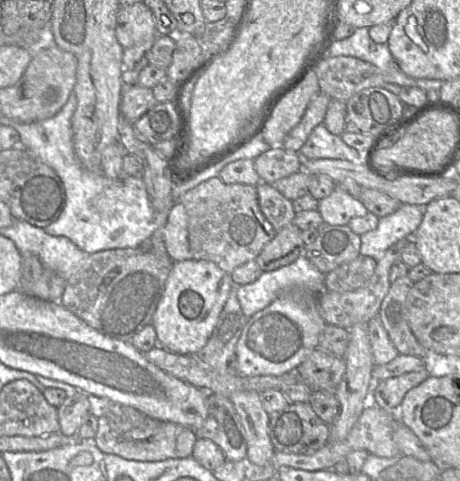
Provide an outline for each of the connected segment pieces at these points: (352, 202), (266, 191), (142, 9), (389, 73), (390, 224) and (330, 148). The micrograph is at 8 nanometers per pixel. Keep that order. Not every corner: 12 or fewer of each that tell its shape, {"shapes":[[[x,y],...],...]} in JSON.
{"shapes":[[[337,184],[318,200],[324,222],[347,225],[368,213],[358,198]],[[271,184],[255,187],[259,207],[276,232],[292,223],[291,200]],[[144,2],[121,6],[116,37],[124,49],[158,36]],[[369,28],[335,40],[330,57],[351,56],[378,67],[385,83],[439,90],[442,80],[411,78],[388,44],[375,43]],[[401,204],[360,235],[360,254],[380,260],[418,229],[426,205]],[[323,123],[298,151],[303,159],[361,163],[358,150]]]}

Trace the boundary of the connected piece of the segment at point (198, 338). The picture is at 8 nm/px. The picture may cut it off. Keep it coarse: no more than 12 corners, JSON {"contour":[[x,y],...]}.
{"contour":[[212,261],[174,262],[151,320],[157,343],[195,355],[232,286]]}

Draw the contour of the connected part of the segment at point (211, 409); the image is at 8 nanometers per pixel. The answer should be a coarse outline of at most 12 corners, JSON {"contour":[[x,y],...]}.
{"contour":[[208,393],[208,414],[194,430],[226,460],[246,457],[246,441],[229,397]]}

